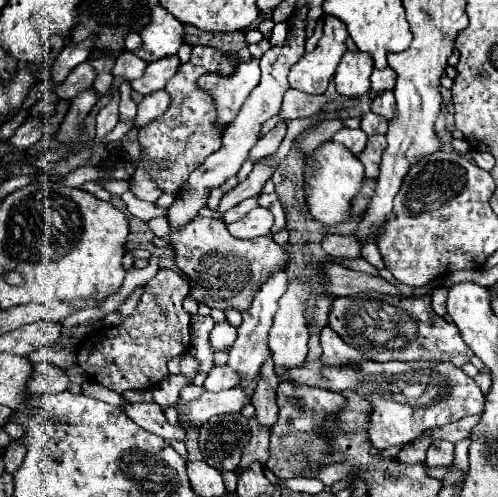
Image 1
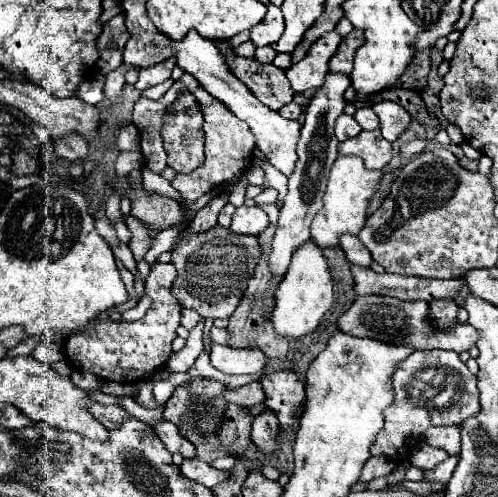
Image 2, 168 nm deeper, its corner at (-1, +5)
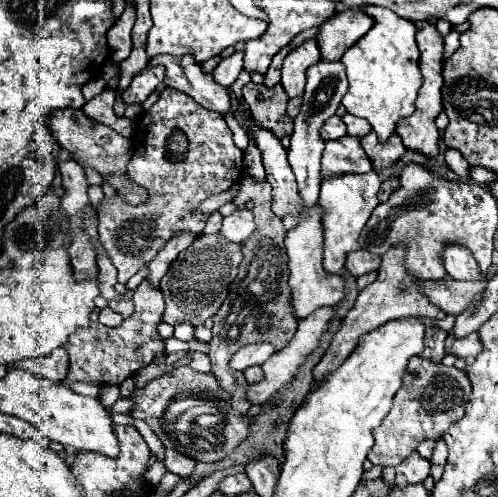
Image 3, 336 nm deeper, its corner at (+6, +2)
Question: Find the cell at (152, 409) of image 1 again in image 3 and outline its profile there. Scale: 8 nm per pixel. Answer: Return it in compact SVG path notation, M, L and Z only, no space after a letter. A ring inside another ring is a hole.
M164 448L164 464L170 472L178 474L178 476L190 476L194 472L196 460L172 450L172 448Z

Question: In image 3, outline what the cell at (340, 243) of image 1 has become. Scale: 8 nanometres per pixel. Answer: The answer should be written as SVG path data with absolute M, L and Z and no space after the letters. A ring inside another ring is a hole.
M368 250L350 252L344 264L344 268L356 278L362 274L368 274L370 270L378 270L378 266L380 266L380 258L376 258L376 254L368 254Z

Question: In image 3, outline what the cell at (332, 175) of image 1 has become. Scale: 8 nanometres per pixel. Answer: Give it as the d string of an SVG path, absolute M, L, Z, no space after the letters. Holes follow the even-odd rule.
M374 170L366 174L336 174L336 176L324 178L318 204L324 208L324 214L322 214L324 268L330 274L340 274L344 270L346 254L350 250L360 248L358 236L364 224L368 222L372 210L378 206L378 196L376 196L378 190L380 190L380 178Z

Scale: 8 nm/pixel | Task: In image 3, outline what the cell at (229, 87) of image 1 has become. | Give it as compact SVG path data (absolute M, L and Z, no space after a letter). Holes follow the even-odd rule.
M164 88L160 92L158 102L152 104L150 110L142 112L136 118L136 130L132 136L132 158L128 162L128 176L136 184L148 190L150 200L144 206L132 206L132 204L126 204L120 196L114 196L112 200L104 198L102 208L98 210L100 242L106 248L112 264L118 270L118 282L126 284L140 270L142 264L148 264L158 254L158 250L162 250L162 246L168 242L168 238L172 238L172 234L192 232L200 236L206 224L206 216L198 214L196 206L204 198L228 190L240 178L242 168L244 168L244 152L236 148L236 144L232 142L232 130L228 128L224 118L220 114L204 110L196 100L188 98L184 92L178 92L174 88ZM172 130L182 130L190 142L186 162L170 164L166 158L166 138L172 134Z

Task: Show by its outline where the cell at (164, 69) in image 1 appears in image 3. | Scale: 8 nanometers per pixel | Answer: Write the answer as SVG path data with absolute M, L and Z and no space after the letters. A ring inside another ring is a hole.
M146 66L132 78L132 84L122 92L122 100L126 104L142 104L164 80L164 72L164 66Z

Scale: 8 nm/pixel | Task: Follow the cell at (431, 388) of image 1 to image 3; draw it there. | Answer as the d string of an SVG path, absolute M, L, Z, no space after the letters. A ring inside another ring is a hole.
M420 356L410 358L402 386L394 396L394 406L384 422L374 430L376 444L368 452L368 460L380 466L398 466L422 440L438 440L452 422L458 422L464 416L464 406L470 400L470 394L472 386L462 370Z

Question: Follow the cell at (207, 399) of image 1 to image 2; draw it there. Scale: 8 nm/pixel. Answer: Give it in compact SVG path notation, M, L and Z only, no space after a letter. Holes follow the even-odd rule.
M247 383L239 389L227 389L223 393L223 397L229 403L237 403L241 407L253 407L253 405L259 405L265 401L265 393L263 393L261 383Z

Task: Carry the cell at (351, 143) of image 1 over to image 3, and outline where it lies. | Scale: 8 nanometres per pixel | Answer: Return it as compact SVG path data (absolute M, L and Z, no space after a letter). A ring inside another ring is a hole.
M338 116L328 118L328 122L324 122L324 126L320 128L320 136L324 140L338 140L338 138L346 136L346 126L344 126L342 118L338 118Z

